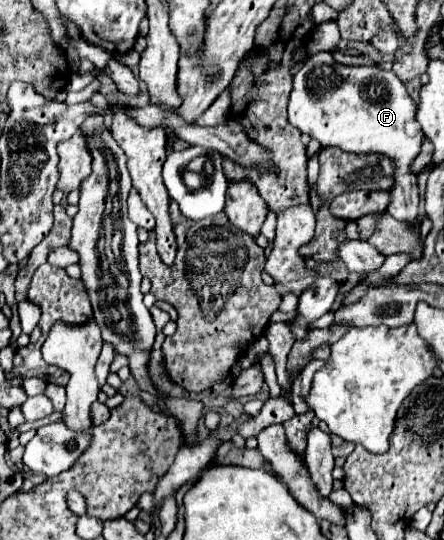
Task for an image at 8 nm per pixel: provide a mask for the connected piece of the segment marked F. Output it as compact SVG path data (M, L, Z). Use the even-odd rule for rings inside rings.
M329 51L311 55L293 79L289 99L289 123L317 139L323 147L339 147L347 153L383 153L395 161L395 185L387 211L419 229L417 177L409 169L419 153L423 131L415 121L417 105L409 99L403 81L393 71L371 67L347 67L335 63Z

